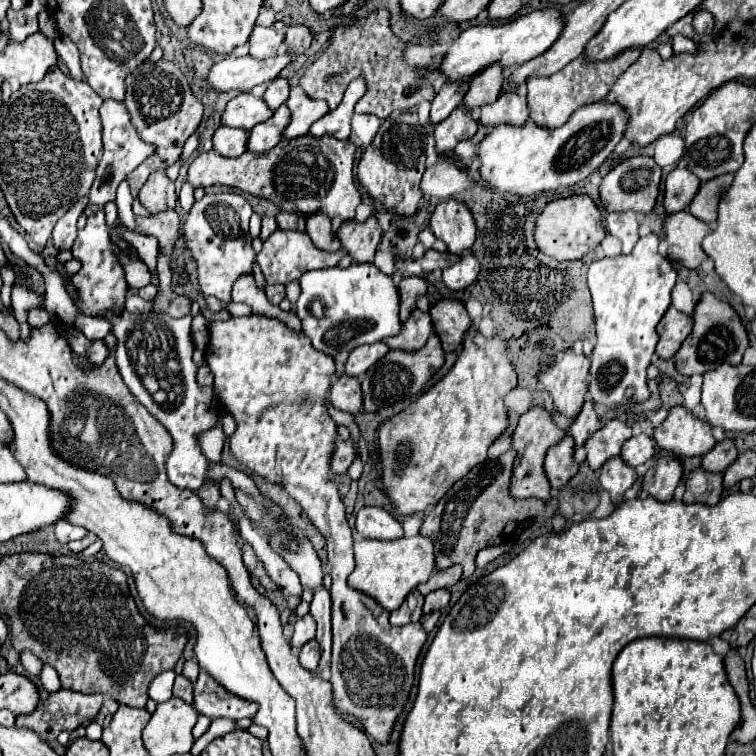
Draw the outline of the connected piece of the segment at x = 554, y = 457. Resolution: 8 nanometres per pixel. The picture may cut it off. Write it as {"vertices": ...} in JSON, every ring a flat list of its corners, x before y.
{"vertices":[[564,438,556,446,552,446,546,454,544,470,554,492,566,486,566,482,578,472,578,464,572,458,572,446,574,446,572,438]]}

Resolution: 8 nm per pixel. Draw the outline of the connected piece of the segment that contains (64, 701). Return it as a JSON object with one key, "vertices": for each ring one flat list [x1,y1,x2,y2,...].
{"vertices":[[60,690,50,694,50,698,36,708,36,712,16,716,16,726,34,730,44,742,52,744,62,730,74,732,78,726,94,720,102,700,102,694,84,696,72,690]]}

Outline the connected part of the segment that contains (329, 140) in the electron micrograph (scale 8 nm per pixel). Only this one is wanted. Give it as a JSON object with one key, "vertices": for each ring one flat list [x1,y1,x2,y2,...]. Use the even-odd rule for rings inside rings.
{"vertices":[[300,136,296,140,280,140,270,152,252,154,244,152,240,158,220,158,214,150,198,154,188,168,188,182,198,188,214,184,236,186,242,192,260,196,276,204,284,212,310,216,324,212,330,218,354,220,356,206,360,204,360,192,354,184,354,152,356,146,350,140,336,140,332,136],[242,160,242,162,238,162],[230,164,230,168,226,168]]}

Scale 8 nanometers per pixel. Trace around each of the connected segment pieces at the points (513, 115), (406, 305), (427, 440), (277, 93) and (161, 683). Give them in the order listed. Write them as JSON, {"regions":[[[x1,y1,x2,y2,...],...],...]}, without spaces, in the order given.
{"regions":[[[512,90,502,92,496,102,480,108,480,124,484,126,500,126,500,124,522,126,526,120,528,120,526,98,518,96]],[[418,276,402,278,402,282,398,284,398,290,400,290,400,320,406,322,412,310,416,310,416,300,428,294,428,282]],[[476,334,474,338,466,336,454,368,412,406,388,418,380,426,378,452,382,464,382,486,392,502,392,508,398,514,414,514,426,510,428,506,436,504,454,486,454,482,464,478,474,466,480,466,480,462,486,462,486,450,508,428,508,410,504,406,504,396,514,388,516,372,510,358,506,356,506,344,502,342,502,338,494,336,492,340,488,340,482,334]],[[278,76,268,84,262,100,268,104,270,110,278,110,278,106,282,106,288,100,288,96,290,96,290,82]],[[174,670,160,674,160,676,152,682,152,686,150,686,150,690,148,690,150,698,152,698,152,700,156,700,156,702,170,700,170,698,172,698,172,684,174,684,174,676,176,676,176,674,174,674]]]}

